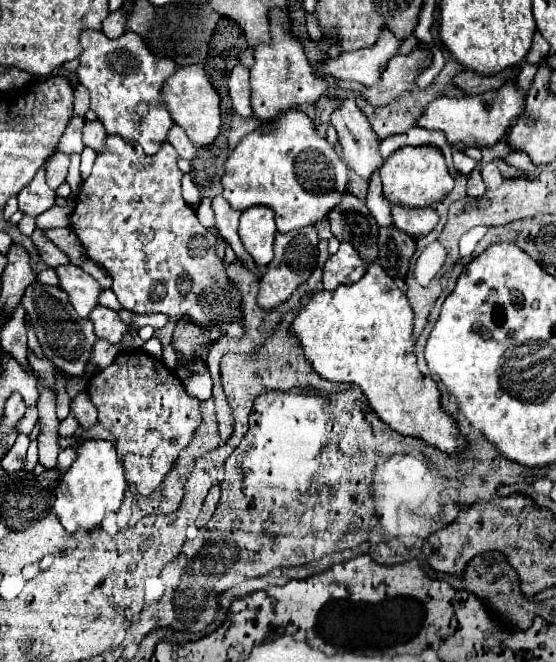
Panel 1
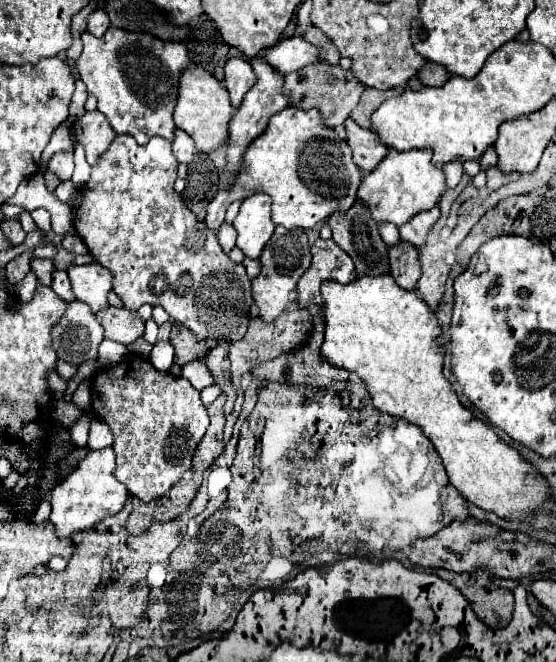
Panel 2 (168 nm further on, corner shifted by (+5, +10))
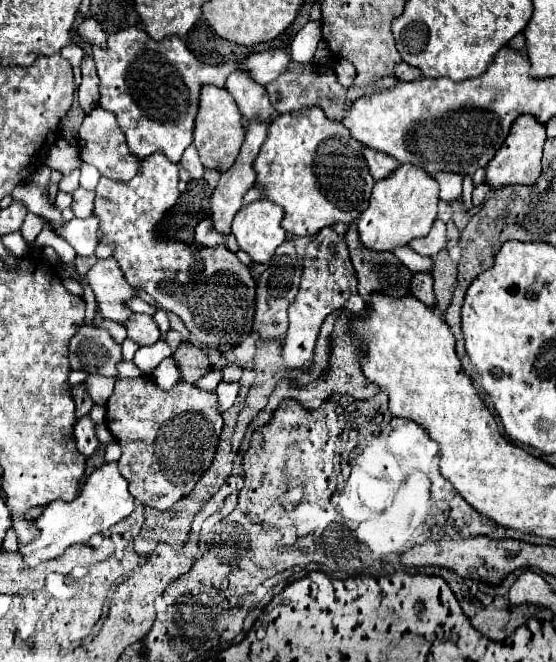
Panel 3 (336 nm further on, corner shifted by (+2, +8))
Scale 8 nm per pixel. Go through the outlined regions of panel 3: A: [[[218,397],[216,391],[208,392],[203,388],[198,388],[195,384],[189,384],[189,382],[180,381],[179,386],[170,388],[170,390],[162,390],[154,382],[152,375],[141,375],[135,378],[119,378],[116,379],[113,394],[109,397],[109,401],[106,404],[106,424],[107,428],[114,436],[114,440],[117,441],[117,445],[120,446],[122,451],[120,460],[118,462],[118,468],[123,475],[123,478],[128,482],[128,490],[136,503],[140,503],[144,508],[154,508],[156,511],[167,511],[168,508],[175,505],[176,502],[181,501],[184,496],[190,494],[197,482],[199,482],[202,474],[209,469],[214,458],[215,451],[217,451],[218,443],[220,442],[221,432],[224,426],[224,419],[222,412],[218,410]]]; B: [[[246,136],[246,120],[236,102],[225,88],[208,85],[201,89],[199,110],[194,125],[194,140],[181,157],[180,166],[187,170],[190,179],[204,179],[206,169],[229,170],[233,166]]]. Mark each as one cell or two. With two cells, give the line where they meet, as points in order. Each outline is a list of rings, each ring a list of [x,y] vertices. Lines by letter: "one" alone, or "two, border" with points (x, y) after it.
A: one
B: two, border (192, 144), (199, 157), (205, 169)

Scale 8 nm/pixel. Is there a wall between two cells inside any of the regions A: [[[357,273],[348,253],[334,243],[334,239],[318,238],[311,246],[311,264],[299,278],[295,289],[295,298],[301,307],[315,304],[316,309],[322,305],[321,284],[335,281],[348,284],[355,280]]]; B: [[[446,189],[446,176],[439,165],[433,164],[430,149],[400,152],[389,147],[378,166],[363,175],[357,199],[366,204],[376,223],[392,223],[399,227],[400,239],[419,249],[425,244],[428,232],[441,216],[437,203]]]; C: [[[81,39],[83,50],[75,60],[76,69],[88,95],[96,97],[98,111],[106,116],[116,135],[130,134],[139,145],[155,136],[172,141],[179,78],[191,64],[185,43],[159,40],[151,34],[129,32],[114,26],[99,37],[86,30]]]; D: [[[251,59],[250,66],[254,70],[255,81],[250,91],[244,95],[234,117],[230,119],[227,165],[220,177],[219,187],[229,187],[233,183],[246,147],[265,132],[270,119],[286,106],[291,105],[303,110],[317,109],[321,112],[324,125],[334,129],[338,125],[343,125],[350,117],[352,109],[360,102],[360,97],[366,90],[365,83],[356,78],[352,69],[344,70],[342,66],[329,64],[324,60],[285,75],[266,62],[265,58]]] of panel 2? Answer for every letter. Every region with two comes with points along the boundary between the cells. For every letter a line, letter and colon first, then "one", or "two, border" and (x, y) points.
A: one
B: two, border (436, 205), (428, 210), (414, 214), (399, 227)
C: one
D: two, border (285, 75), (282, 80), (282, 92), (290, 104)

